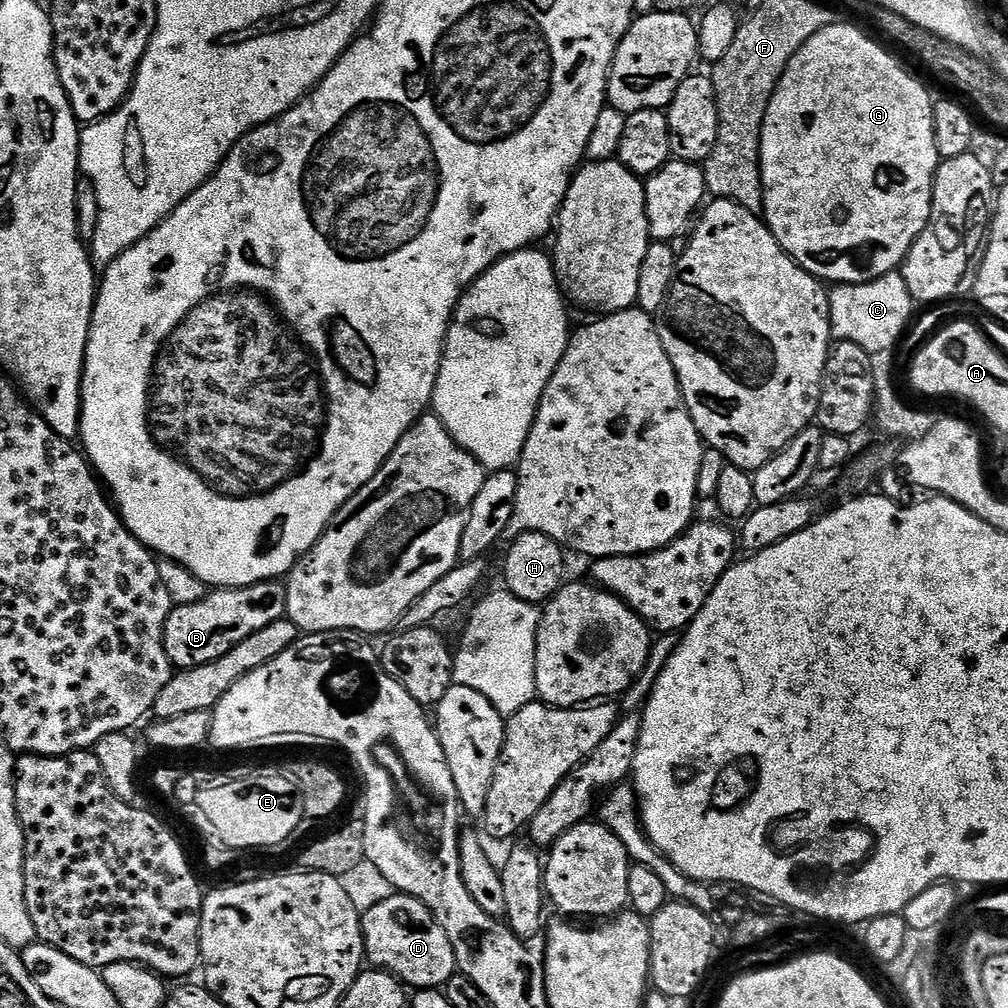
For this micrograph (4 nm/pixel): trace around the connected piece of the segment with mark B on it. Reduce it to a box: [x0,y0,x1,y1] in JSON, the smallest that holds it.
[164,580,288,670]

